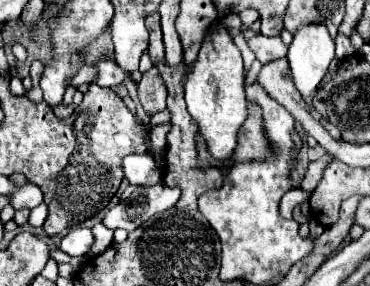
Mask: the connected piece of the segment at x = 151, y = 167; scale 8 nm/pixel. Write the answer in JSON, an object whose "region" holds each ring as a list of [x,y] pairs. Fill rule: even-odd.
{"region":[[[148,153],[124,157],[124,173],[132,185],[156,185],[162,179],[156,161]]]}

